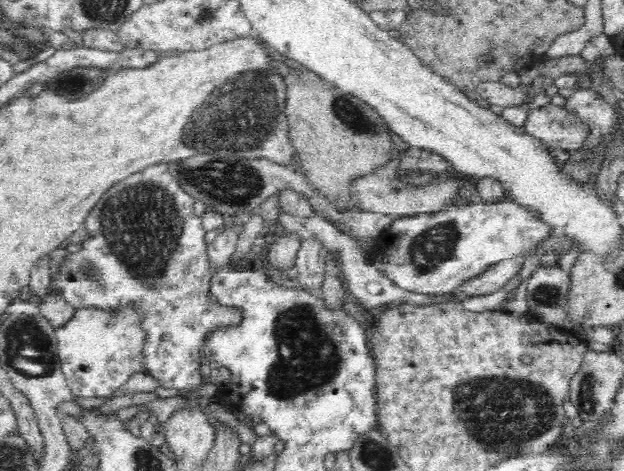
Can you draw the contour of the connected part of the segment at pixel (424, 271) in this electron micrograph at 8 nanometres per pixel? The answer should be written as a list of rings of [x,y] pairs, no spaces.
[[[506,194],[506,200],[500,202],[500,204],[484,204],[483,202],[476,200],[472,204],[465,206],[464,208],[460,208],[460,209],[450,209],[450,210],[444,210],[444,212],[434,212],[430,214],[424,213],[424,214],[418,214],[416,216],[404,216],[404,217],[394,218],[394,222],[390,224],[389,228],[384,233],[382,233],[380,237],[376,239],[376,246],[372,252],[372,264],[381,272],[381,274],[385,276],[385,278],[390,279],[397,287],[403,288],[404,290],[407,290],[408,292],[416,293],[416,294],[427,294],[427,295],[454,294],[454,292],[458,292],[458,290],[460,290],[460,288],[462,288],[462,286],[464,286],[464,284],[466,284],[468,280],[472,280],[472,278],[476,278],[476,276],[480,276],[482,272],[488,270],[488,267],[491,267],[493,264],[496,264],[497,262],[500,262],[501,260],[508,260],[509,258],[514,258],[517,256],[524,256],[524,255],[532,256],[532,254],[534,254],[534,250],[537,244],[542,239],[545,239],[546,237],[548,237],[550,234],[552,234],[552,230],[549,230],[549,226],[547,226],[547,224],[544,224],[543,222],[541,222],[541,220],[537,218],[537,216],[533,214],[533,212],[529,212],[529,210],[525,210],[523,206],[520,206],[519,204],[512,202],[509,198],[507,198],[507,194]]]

